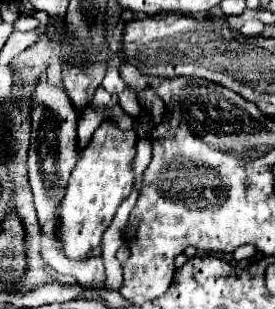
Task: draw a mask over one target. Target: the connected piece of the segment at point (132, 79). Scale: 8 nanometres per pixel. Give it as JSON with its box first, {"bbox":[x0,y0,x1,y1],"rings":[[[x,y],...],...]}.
{"bbox":[120,63,148,89],"rings":[[[122,63],[122,65],[120,65],[120,73],[122,73],[122,79],[124,79],[128,85],[132,85],[134,89],[142,89],[144,83],[148,83],[148,79],[144,79],[136,67],[130,67],[130,65],[124,65],[124,63]]]}

